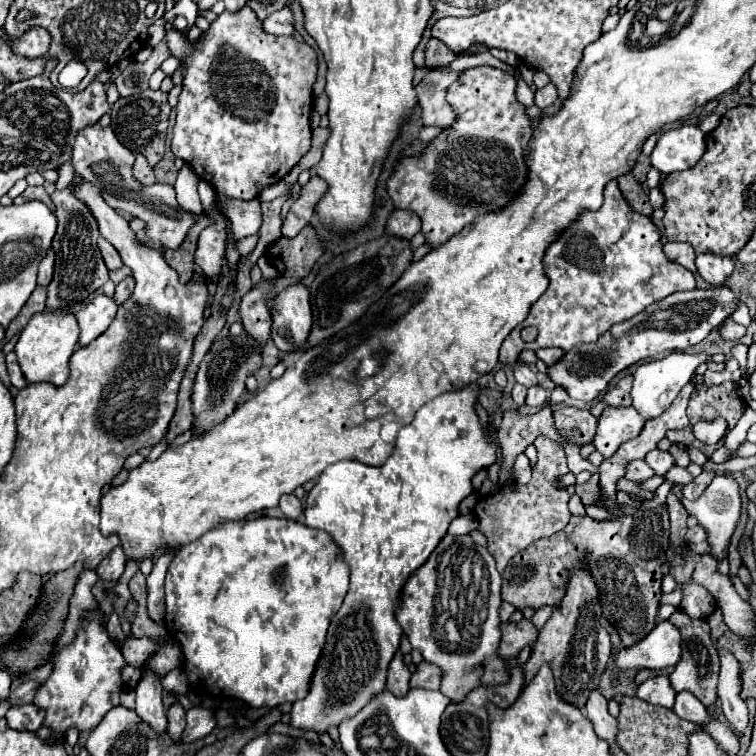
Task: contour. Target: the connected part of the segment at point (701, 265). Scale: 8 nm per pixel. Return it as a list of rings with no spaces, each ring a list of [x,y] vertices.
[[[702,252],[696,256],[696,268],[710,286],[720,286],[732,274],[734,260],[728,256],[718,256],[714,252]]]

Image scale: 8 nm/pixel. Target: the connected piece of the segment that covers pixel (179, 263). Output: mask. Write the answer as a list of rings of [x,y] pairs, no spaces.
[[[200,214],[194,228],[190,228],[190,236],[186,236],[186,240],[182,242],[182,248],[178,250],[170,250],[164,248],[164,260],[170,264],[170,268],[174,268],[178,272],[178,276],[188,282],[192,272],[194,272],[194,250],[196,250],[196,240],[200,230],[204,230],[210,224],[210,218],[204,220],[204,216]]]

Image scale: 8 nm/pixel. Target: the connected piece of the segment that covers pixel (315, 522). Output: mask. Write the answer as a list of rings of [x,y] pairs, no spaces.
[[[474,384],[436,397],[416,412],[410,424],[399,429],[395,451],[384,466],[369,466],[356,460],[337,462],[322,472],[318,484],[308,494],[304,508],[306,526],[326,530],[338,540],[336,544],[342,548],[344,560],[350,566],[350,590],[342,608],[330,622],[310,692],[304,700],[294,702],[292,706],[292,726],[328,730],[330,726],[338,726],[344,718],[354,716],[374,694],[386,690],[386,670],[402,638],[402,628],[394,618],[400,590],[406,578],[428,560],[432,550],[444,538],[452,518],[458,516],[460,502],[472,492],[472,476],[480,468],[484,470],[498,462],[498,444],[490,426],[482,426],[474,408],[476,402],[478,392]]]

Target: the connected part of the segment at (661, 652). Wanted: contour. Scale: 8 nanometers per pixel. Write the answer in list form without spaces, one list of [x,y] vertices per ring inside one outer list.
[[[658,622],[644,640],[620,650],[616,656],[616,664],[618,668],[638,670],[646,666],[656,666],[652,670],[676,666],[682,652],[680,642],[680,630],[672,622]]]

